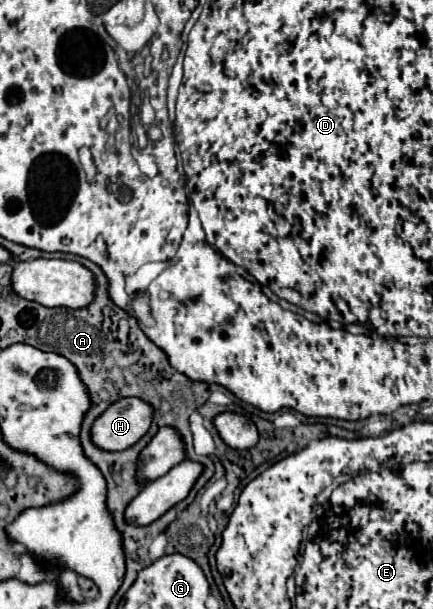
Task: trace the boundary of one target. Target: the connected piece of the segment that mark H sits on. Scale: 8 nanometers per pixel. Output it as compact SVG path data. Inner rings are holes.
M124 397L110 405L92 425L92 441L106 451L132 447L152 425L152 405L138 397Z

